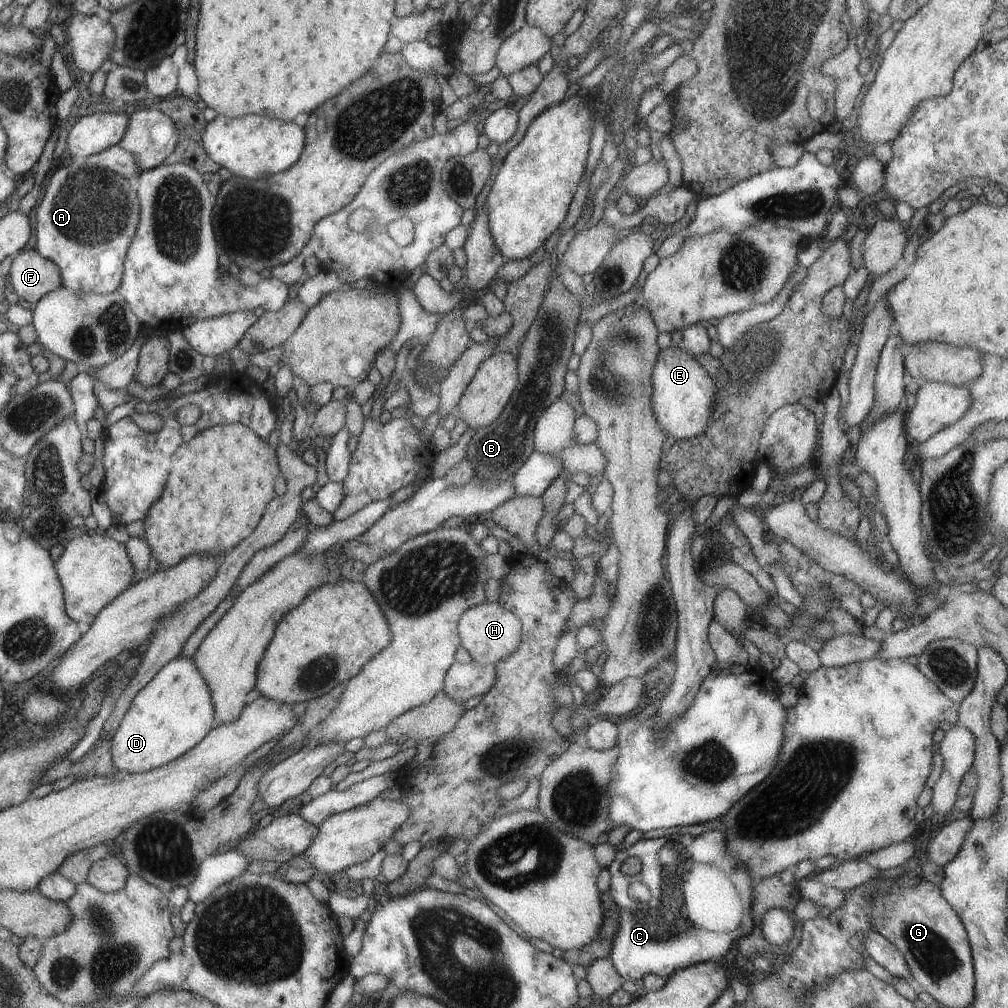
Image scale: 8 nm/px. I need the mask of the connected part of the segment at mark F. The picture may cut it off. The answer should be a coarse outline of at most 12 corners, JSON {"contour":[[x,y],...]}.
{"contour":[[31,248],[9,264],[7,286],[35,304],[60,287],[59,270]]}

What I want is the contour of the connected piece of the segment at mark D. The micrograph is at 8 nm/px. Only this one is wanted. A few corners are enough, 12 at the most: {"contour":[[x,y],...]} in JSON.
{"contour":[[191,657],[140,689],[110,738],[115,770],[176,760],[215,727]]}

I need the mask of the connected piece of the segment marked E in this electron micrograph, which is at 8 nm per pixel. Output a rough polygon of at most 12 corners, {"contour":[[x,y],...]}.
{"contour":[[673,344],[659,350],[652,412],[675,439],[704,432],[714,380]]}

